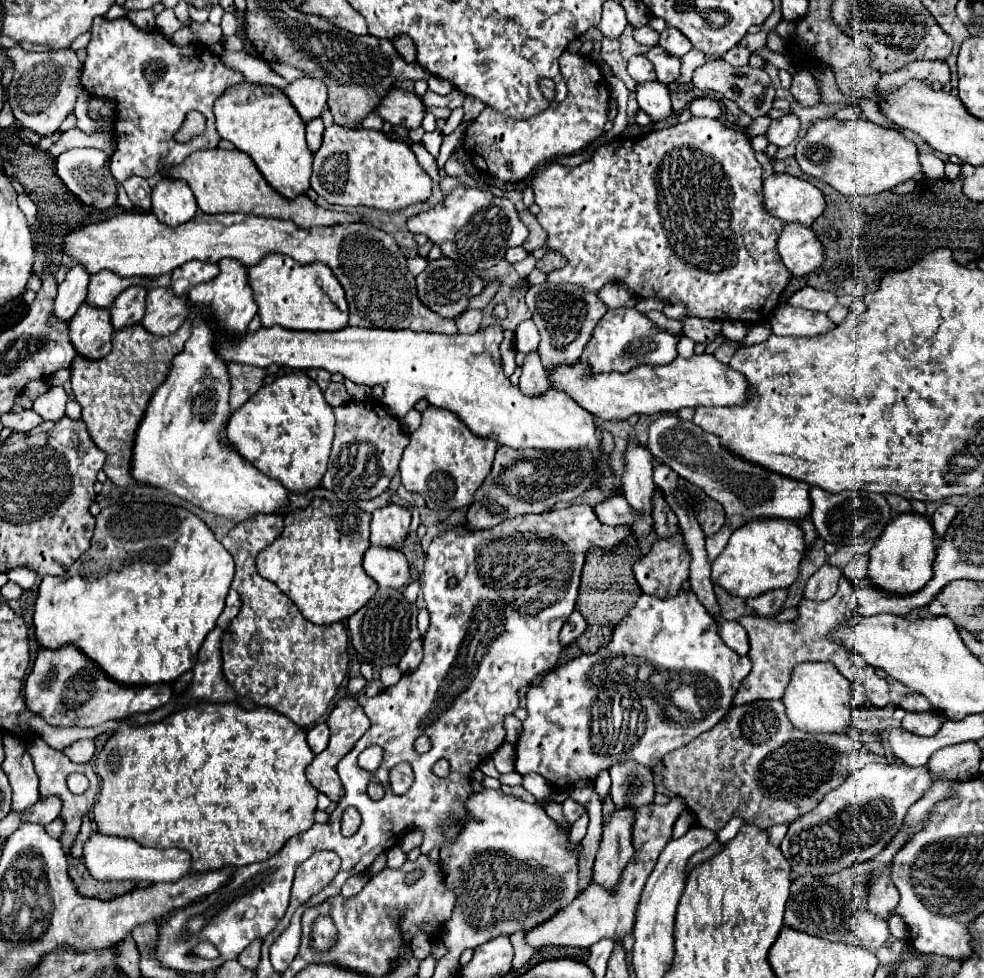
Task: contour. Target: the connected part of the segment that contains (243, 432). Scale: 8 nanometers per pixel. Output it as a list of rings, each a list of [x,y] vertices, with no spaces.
[[[294,371],[278,377],[274,383],[264,385],[256,395],[252,395],[230,419],[228,423],[228,441],[236,451],[250,461],[264,475],[280,481],[292,493],[306,493],[320,487],[320,481],[328,467],[328,455],[334,439],[334,413],[332,407],[324,401],[320,387],[304,373]]]

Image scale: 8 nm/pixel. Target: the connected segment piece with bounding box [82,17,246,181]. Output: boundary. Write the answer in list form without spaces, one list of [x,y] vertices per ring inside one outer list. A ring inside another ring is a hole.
[[[96,17],[92,23],[92,39],[90,39],[86,51],[88,51],[88,57],[86,57],[86,63],[82,69],[84,89],[94,97],[114,101],[114,105],[116,105],[116,119],[114,119],[114,127],[112,127],[112,133],[116,137],[116,151],[112,155],[110,169],[118,181],[124,181],[132,175],[148,179],[158,173],[160,161],[162,161],[162,165],[168,163],[168,167],[170,167],[170,165],[182,163],[196,149],[216,149],[218,147],[220,135],[214,127],[214,113],[212,113],[214,101],[220,95],[224,95],[224,91],[228,91],[230,87],[246,83],[242,73],[238,73],[238,71],[230,69],[226,63],[222,63],[220,55],[216,55],[202,43],[188,43],[188,45],[178,47],[178,45],[170,43],[160,31],[136,29],[126,17],[120,17],[114,21]],[[190,111],[200,111],[206,117],[206,129],[204,129],[204,133],[192,137],[186,143],[176,143],[174,133],[182,127],[182,123]]]

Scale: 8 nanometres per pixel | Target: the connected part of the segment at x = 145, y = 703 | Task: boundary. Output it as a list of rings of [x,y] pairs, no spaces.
[[[66,645],[60,651],[40,649],[34,669],[24,685],[26,707],[40,715],[52,727],[96,727],[104,721],[126,719],[136,713],[148,713],[168,703],[172,697],[170,685],[146,685],[146,687],[122,687],[110,681],[90,659],[86,659],[76,647]]]

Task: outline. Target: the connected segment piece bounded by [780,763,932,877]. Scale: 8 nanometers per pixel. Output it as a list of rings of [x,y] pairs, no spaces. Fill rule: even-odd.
[[[868,763],[850,775],[840,787],[824,795],[820,805],[796,819],[784,841],[782,855],[788,859],[796,877],[832,875],[844,867],[874,859],[900,831],[906,811],[928,791],[932,775],[928,767]]]

